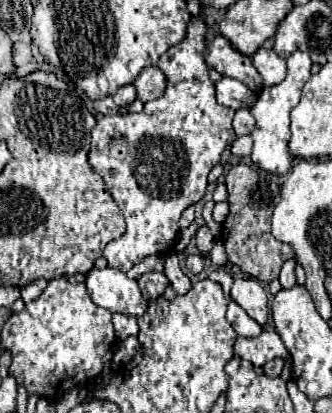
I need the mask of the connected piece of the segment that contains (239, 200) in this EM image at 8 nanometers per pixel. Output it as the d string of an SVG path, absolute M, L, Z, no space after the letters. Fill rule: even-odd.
M237 164L225 174L225 184L229 192L229 216L221 224L221 240L227 250L229 262L239 266L245 274L271 282L279 276L283 262L295 258L289 244L279 242L271 234L271 214L279 202L279 186L271 182L271 176L249 164Z

